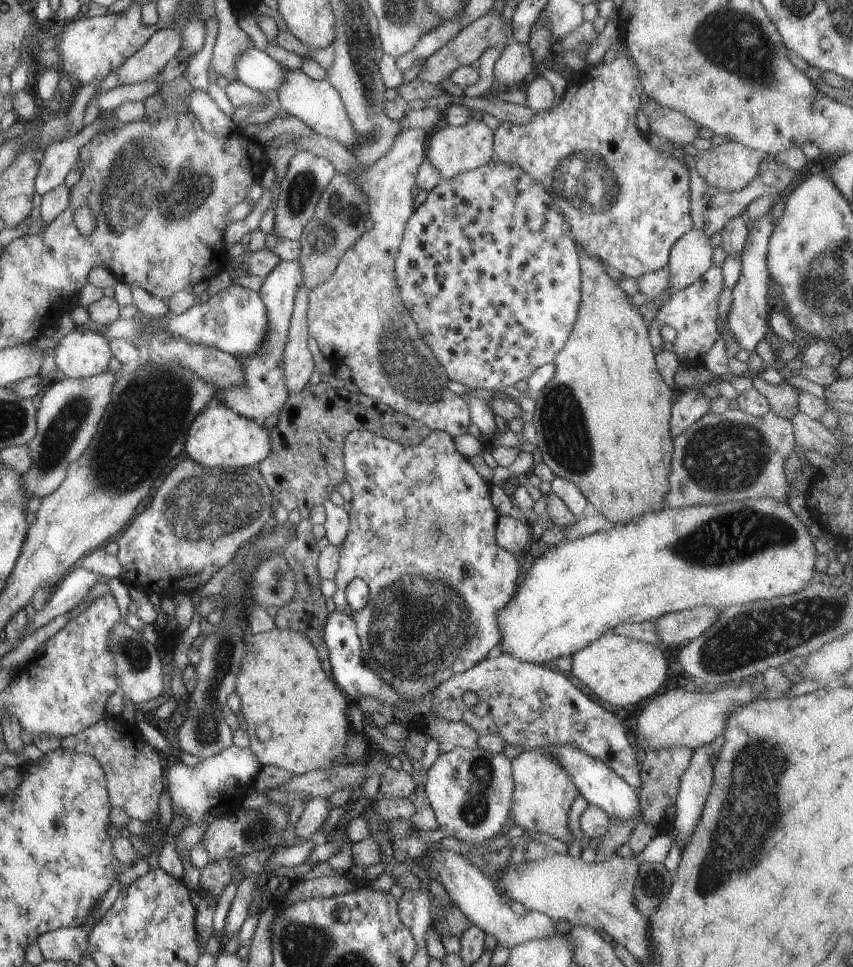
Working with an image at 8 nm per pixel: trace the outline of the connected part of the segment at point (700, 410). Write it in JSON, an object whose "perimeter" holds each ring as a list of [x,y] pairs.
{"perimeter":[[[696,388],[689,389],[673,399],[670,417],[670,434],[672,438],[680,436],[695,420],[710,411],[713,401]]]}

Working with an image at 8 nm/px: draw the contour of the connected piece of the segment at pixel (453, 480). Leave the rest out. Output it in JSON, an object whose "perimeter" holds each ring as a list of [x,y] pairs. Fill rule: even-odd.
{"perimeter":[[[352,431],[346,436],[346,440],[344,440],[343,453],[344,466],[346,467],[345,480],[351,486],[353,497],[351,499],[352,508],[349,512],[348,536],[346,536],[343,543],[339,546],[339,569],[334,577],[337,590],[332,596],[332,600],[334,601],[336,611],[348,614],[354,620],[364,662],[378,674],[378,678],[382,678],[384,682],[388,682],[394,688],[394,692],[398,692],[402,698],[406,698],[406,700],[410,700],[410,702],[416,704],[426,694],[431,694],[437,686],[446,682],[446,680],[450,680],[454,674],[460,674],[465,670],[470,670],[472,666],[476,666],[478,662],[482,662],[488,652],[494,646],[500,644],[502,632],[498,628],[496,616],[498,616],[498,612],[512,600],[512,596],[517,592],[518,587],[516,586],[516,582],[522,571],[518,568],[518,556],[498,546],[495,537],[495,526],[499,514],[491,501],[491,484],[476,472],[474,466],[470,464],[469,459],[462,456],[456,450],[453,437],[447,432],[429,431],[416,445],[406,446],[395,440],[378,436],[372,431]],[[355,578],[364,580],[370,589],[368,604],[362,610],[358,610],[358,612],[352,610],[352,606],[348,604],[346,598],[348,584]]]}

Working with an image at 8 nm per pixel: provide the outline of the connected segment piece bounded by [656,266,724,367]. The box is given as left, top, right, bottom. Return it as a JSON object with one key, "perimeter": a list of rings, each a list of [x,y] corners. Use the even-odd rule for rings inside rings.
{"perimeter":[[[712,266],[696,282],[689,284],[686,288],[682,288],[682,290],[678,290],[678,292],[674,292],[670,296],[670,300],[657,311],[656,319],[661,323],[672,326],[676,330],[677,337],[673,343],[672,350],[686,367],[693,365],[704,366],[706,354],[720,337],[717,325],[717,300],[722,288],[724,288],[722,268]]]}

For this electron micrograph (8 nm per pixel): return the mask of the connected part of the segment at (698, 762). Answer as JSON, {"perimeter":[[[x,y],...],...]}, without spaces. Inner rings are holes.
{"perimeter":[[[720,734],[708,746],[694,750],[688,768],[682,775],[673,826],[678,830],[675,842],[682,849],[694,834],[712,788],[713,766],[710,764],[710,757],[714,754],[718,756],[724,741],[725,734]]]}

